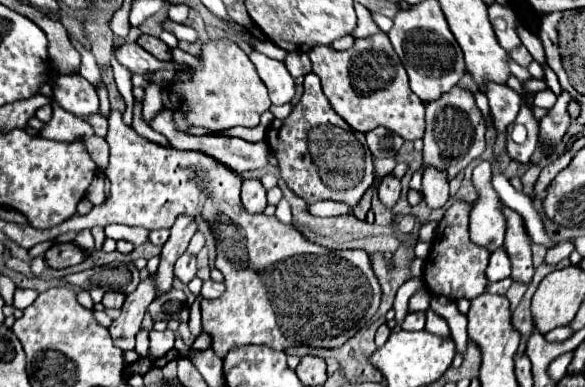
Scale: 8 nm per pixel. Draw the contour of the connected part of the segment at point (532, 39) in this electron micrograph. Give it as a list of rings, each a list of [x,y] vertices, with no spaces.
[[[519,26],[519,36],[523,38],[521,42],[523,42],[523,44],[525,44],[525,48],[531,52],[531,56],[533,56],[541,66],[545,66],[547,62],[545,62],[545,52],[543,52],[541,40],[539,40],[535,34],[531,34],[529,30],[525,30],[523,26]]]

